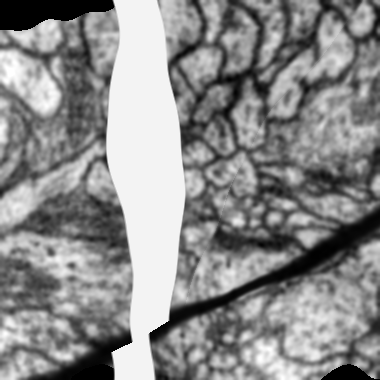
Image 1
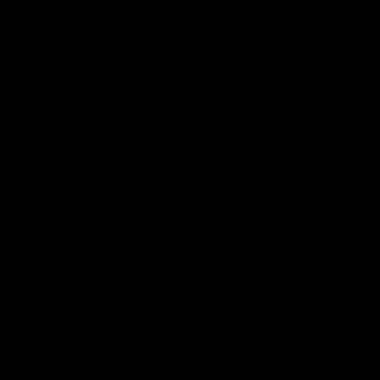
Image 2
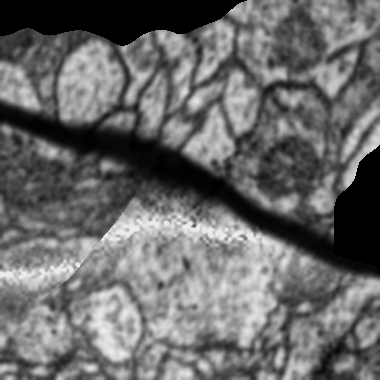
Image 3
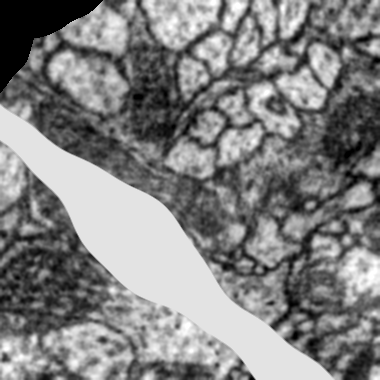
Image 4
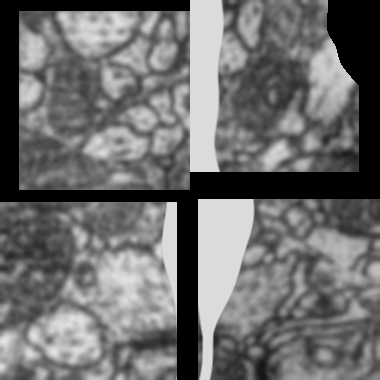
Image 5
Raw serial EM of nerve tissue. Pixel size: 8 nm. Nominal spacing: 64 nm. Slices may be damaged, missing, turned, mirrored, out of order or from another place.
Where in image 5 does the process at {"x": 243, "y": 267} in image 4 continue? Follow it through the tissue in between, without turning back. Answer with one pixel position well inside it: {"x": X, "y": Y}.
{"x": 252, "y": 256}

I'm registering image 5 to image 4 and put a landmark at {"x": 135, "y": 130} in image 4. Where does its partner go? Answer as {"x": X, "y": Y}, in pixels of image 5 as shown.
{"x": 45, "y": 117}

